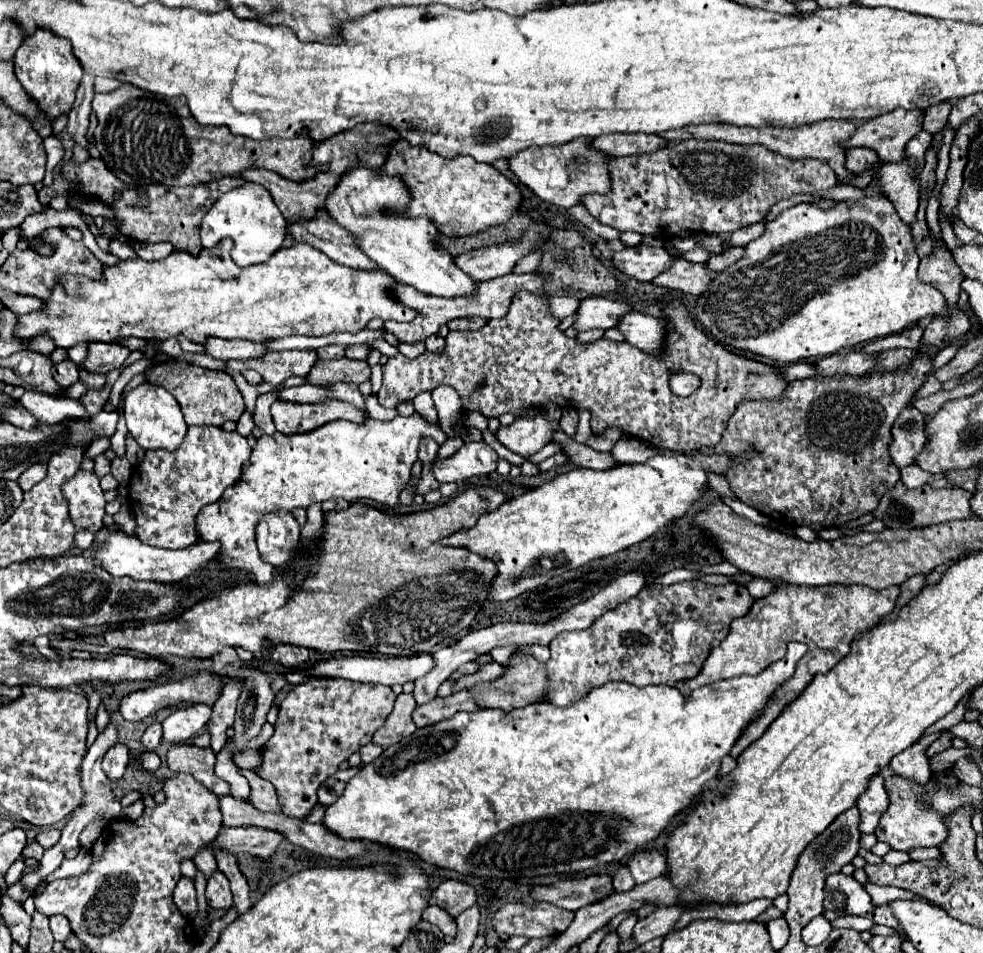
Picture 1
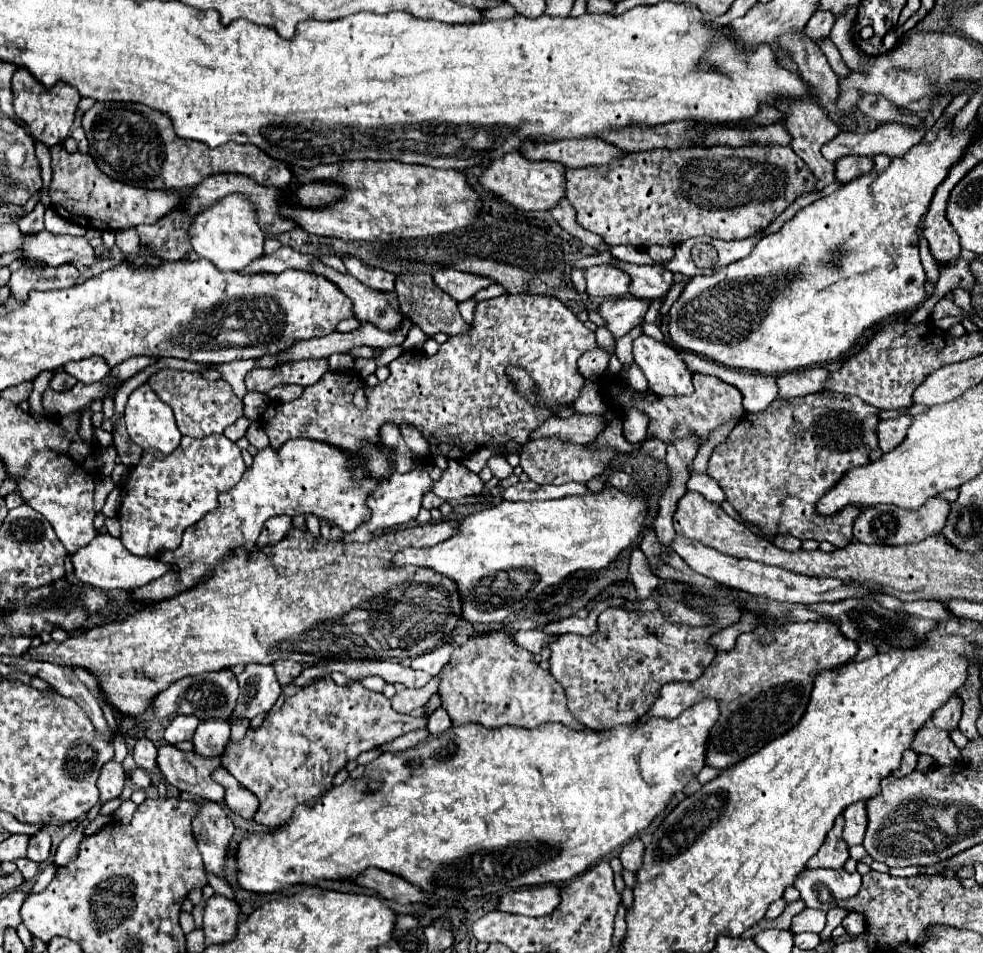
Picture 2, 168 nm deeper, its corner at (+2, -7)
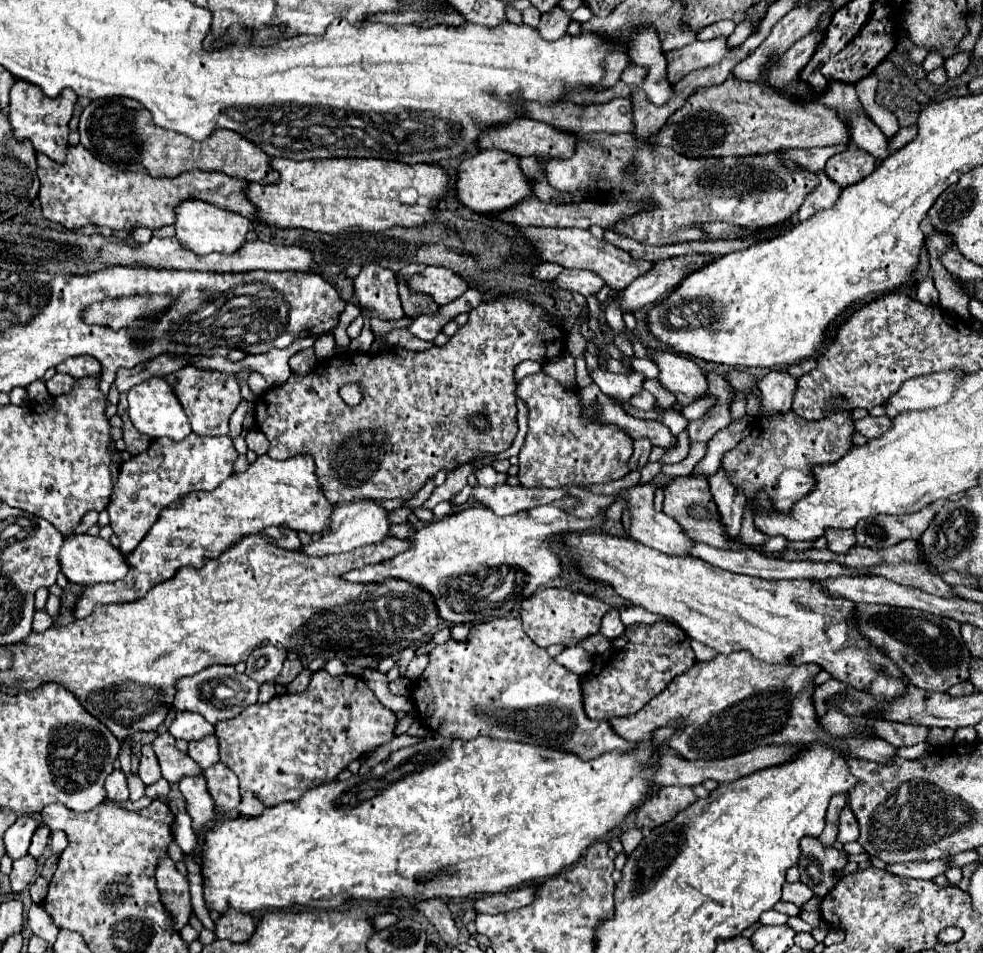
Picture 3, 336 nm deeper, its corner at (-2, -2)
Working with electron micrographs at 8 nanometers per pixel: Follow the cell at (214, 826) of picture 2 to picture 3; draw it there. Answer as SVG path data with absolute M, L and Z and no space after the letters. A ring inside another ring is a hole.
M185 776L185 778L181 778L179 790L187 800L187 812L193 818L193 830L203 830L203 826L215 822L213 800L207 792L203 776Z

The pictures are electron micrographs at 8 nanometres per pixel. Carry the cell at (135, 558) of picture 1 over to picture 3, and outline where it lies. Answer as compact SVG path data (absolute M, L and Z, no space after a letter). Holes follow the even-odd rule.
M89 534L65 538L63 546L61 546L59 562L61 562L61 572L65 574L65 578L69 582L81 584L81 586L99 584L99 582L117 582L117 580L125 578L125 574L129 572L125 556L119 552L119 548L113 548L107 540L103 540L99 536L89 536Z

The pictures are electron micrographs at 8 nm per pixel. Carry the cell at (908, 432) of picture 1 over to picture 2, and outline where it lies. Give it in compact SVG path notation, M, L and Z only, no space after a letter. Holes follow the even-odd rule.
M901 415L897 419L887 419L879 423L877 435L879 435L879 447L883 449L883 453L893 451L895 447L899 447L899 443L905 441L905 433L911 421L913 421L913 415Z

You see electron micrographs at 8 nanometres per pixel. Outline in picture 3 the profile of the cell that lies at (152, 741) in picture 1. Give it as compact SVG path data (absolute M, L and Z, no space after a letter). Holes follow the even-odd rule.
M143 746L141 750L141 760L139 760L139 770L137 770L139 778L149 786L149 784L155 784L159 778L161 778L161 772L159 772L159 762L151 750L151 746Z

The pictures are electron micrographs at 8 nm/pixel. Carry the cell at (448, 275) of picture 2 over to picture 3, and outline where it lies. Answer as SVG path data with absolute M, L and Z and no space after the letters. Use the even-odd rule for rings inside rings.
M427 266L423 272L407 280L407 288L415 294L431 296L439 306L453 302L467 290L467 282L455 272L441 266Z

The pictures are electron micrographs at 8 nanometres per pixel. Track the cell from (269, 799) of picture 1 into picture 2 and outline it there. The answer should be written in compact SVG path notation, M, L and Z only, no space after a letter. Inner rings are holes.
M217 769L213 773L213 779L225 787L225 803L243 819L253 819L257 811L257 795L241 787L241 783L237 783L237 779L225 769Z

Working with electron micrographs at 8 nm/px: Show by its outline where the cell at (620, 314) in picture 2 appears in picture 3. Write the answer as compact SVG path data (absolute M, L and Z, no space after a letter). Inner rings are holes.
M689 254L655 262L649 274L633 280L631 286L621 292L621 308L631 308L635 312L647 304L657 302L665 292L677 288L685 276L709 262L713 262L711 254Z

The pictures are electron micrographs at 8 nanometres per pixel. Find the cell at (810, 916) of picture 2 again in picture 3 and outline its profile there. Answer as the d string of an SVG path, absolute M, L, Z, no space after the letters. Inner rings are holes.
M769 910L765 914L761 914L761 920L759 924L785 924L789 920L789 916L785 914L779 914L777 910Z

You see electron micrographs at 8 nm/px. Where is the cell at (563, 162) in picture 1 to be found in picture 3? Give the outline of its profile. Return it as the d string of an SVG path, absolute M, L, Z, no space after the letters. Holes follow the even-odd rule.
M481 150L477 156L465 158L457 168L455 200L475 212L501 212L531 194L531 184L523 176L517 164L517 156L513 154L501 150Z

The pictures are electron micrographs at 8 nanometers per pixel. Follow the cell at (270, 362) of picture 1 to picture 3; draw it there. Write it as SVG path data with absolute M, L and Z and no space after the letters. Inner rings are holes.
M249 374L249 378L247 378L247 386L255 392L255 394L263 394L269 386L267 386L267 382L263 380L263 376L259 376L259 374Z

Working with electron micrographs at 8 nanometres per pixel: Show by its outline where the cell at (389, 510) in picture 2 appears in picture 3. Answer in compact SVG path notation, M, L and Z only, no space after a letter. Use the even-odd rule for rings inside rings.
M359 500L359 502L339 504L337 510L333 510L333 518L331 518L329 530L325 530L325 534L319 540L309 542L309 544L305 544L301 548L309 556L327 556L327 554L351 552L351 550L355 550L359 546L381 542L389 534L389 526L391 526L387 514L389 514L387 510L383 510L381 506L377 506L371 500Z

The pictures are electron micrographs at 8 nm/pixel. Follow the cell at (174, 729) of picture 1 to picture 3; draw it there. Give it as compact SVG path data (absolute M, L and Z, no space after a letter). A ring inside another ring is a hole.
M177 712L169 732L175 736L175 738L183 738L187 742L191 740L201 740L209 734L213 734L213 724L205 722L205 718L201 718L201 714L195 714L195 712Z

